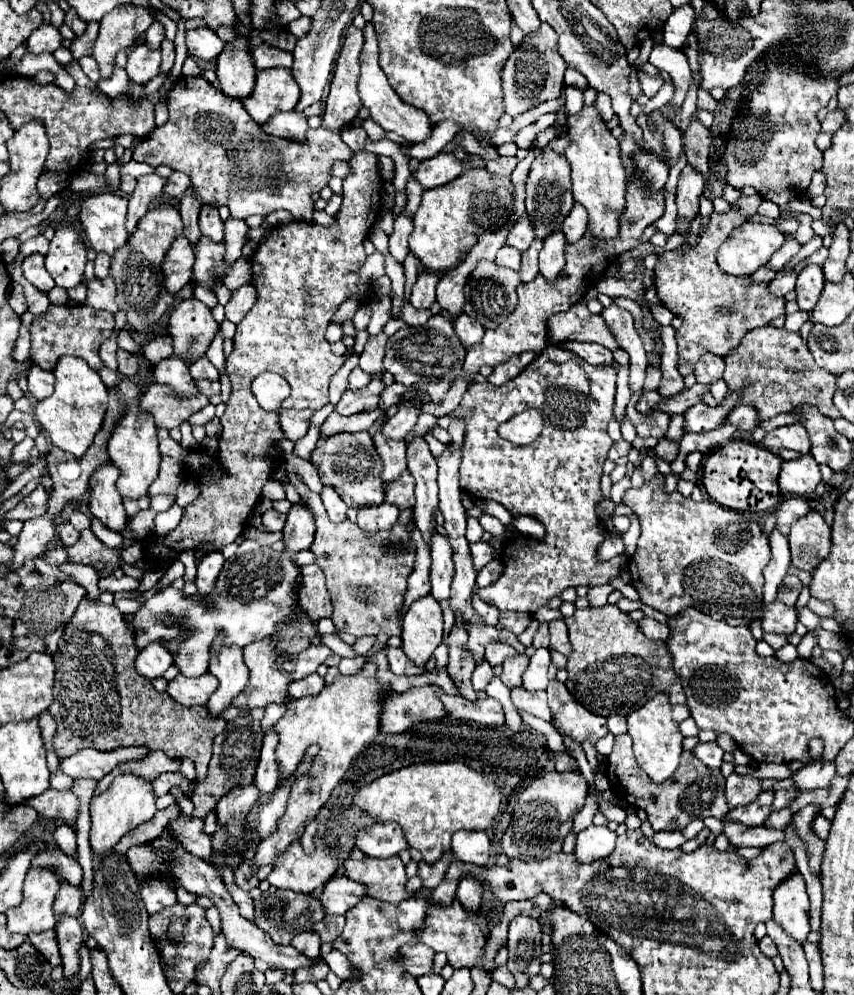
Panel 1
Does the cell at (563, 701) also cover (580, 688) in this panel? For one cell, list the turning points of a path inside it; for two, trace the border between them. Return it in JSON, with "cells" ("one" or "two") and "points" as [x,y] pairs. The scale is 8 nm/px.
{"cells":"two","points":[[565,684],[578,703],[581,703],[588,711],[607,718]]}

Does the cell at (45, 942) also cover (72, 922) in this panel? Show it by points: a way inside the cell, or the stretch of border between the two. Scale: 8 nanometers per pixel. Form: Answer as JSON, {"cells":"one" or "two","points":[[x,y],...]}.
{"cells":"two","points":[[55,929],[56,937],[58,938],[58,947],[60,948],[62,964]]}

